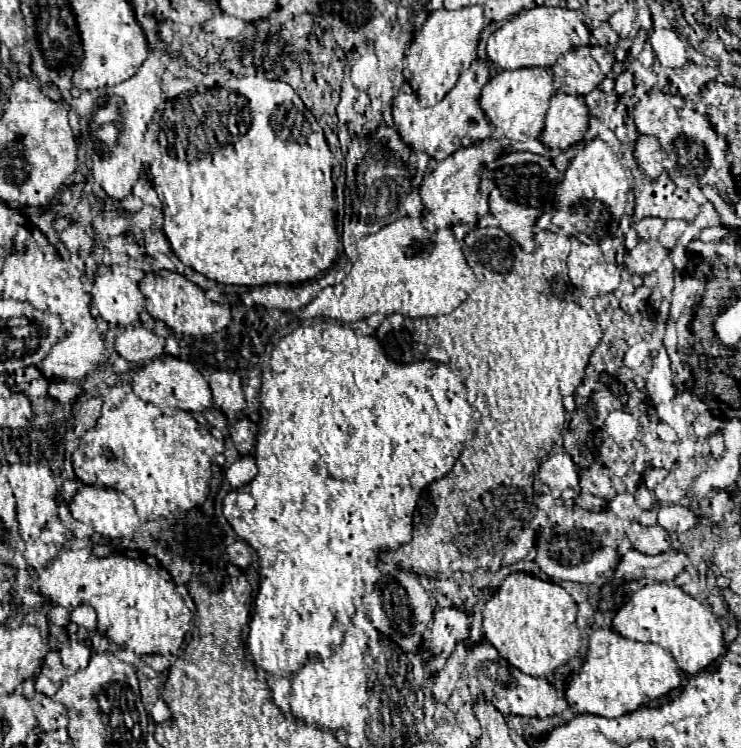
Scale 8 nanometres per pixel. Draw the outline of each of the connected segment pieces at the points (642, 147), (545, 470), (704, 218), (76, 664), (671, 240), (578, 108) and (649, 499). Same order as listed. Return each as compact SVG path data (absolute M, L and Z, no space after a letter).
M640 134L640 138L634 142L634 156L644 178L660 180L660 176L668 176L660 166L660 144L654 136Z
M558 452L546 458L546 462L540 466L540 480L552 490L578 488L576 466L566 452Z
M704 202L704 204L702 204L700 214L698 214L698 220L700 220L702 224L706 224L706 226L718 224L718 214L716 214L716 210L714 210L714 206L712 206L710 202Z
M70 640L70 642L62 644L60 656L62 656L62 662L70 668L70 672L78 672L80 668L88 666L92 650L80 640Z
M664 220L664 228L658 234L658 242L664 246L676 246L680 234L682 234L682 226L678 220Z
M562 90L554 92L546 114L542 142L548 148L566 150L578 144L584 138L586 130L588 130L588 106L584 102L584 96L566 94Z
M640 486L640 488L636 490L634 498L636 498L636 502L638 502L640 508L650 508L650 506L654 506L654 496L652 496L652 492L650 492L648 488L644 488L644 486Z

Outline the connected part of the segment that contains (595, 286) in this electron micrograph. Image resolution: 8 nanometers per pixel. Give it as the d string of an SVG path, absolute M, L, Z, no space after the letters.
M598 262L594 264L586 276L584 276L584 294L594 298L594 296L602 296L602 294L610 294L618 290L620 284L620 272L616 264L608 264L608 262Z

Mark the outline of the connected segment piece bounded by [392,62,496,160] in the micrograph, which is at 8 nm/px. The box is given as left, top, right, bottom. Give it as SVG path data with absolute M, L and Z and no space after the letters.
M482 62L472 64L468 70L464 70L460 74L456 86L434 106L422 104L414 92L400 90L394 98L392 112L394 112L396 126L398 126L402 140L408 146L412 146L414 150L428 152L434 160L444 160L460 148L488 140L496 132L496 126L486 118L486 114L478 102L480 90L482 90L484 82L488 80L488 76L490 74Z

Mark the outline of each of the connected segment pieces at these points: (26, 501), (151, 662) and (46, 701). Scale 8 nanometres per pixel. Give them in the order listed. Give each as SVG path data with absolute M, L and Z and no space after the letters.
M33 461L8 464L8 480L16 496L16 520L20 524L20 536L26 542L24 558L32 568L42 568L72 536L56 514L56 482L46 466Z
M146 654L146 656L140 656L142 664L148 664L150 668L154 668L156 672L162 672L170 666L170 658L164 656L164 654Z
M36 694L30 700L30 704L32 704L34 716L36 716L36 724L42 730L50 732L56 728L66 728L68 720L70 720L70 710L64 704L60 704L52 696L44 696L44 694Z

